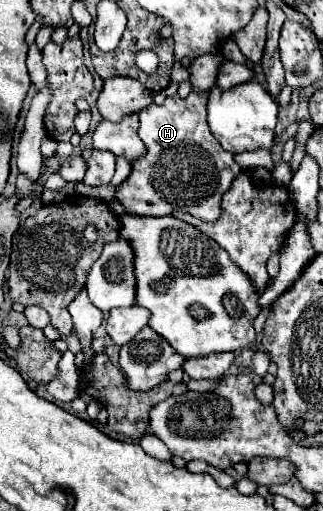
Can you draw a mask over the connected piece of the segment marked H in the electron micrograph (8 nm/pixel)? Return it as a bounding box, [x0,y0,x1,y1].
[117,91,241,221]

